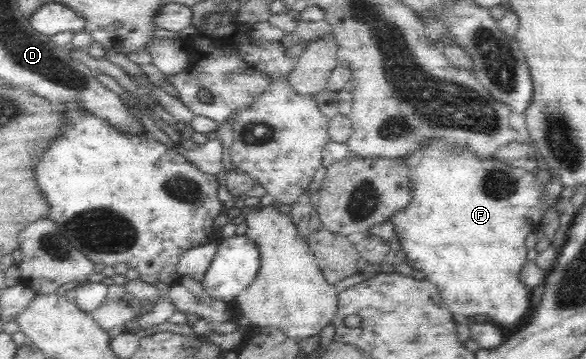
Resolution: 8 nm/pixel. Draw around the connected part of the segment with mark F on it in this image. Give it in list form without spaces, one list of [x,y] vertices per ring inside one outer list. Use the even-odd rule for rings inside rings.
[[[434,141],[426,144],[424,147],[418,148],[414,155],[405,157],[411,173],[411,188],[413,191],[412,201],[406,210],[399,211],[389,220],[396,228],[398,241],[401,244],[401,249],[407,253],[409,264],[414,270],[422,271],[426,275],[426,280],[432,282],[440,292],[442,298],[442,306],[451,311],[453,315],[464,315],[464,317],[474,317],[474,315],[482,315],[486,322],[490,322],[496,326],[500,325],[502,329],[519,329],[524,325],[526,317],[530,315],[534,309],[534,305],[530,299],[530,289],[528,289],[520,279],[521,269],[527,262],[526,253],[526,238],[530,233],[540,228],[542,213],[542,183],[536,179],[535,175],[526,171],[526,169],[518,167],[509,167],[500,161],[492,158],[490,160],[477,159],[470,153],[453,153],[444,141]]]

